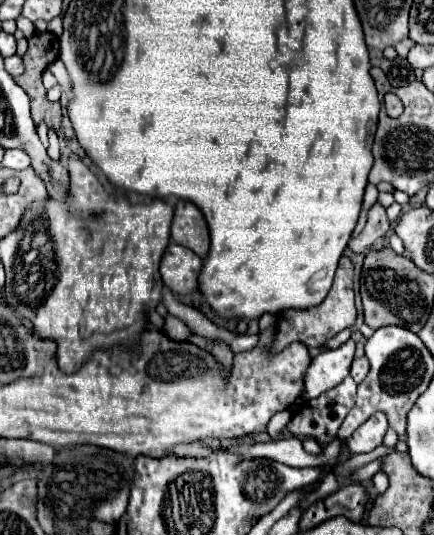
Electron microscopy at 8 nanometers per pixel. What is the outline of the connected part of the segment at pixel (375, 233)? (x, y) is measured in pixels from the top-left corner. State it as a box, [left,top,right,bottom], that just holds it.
[348,203,390,253]

